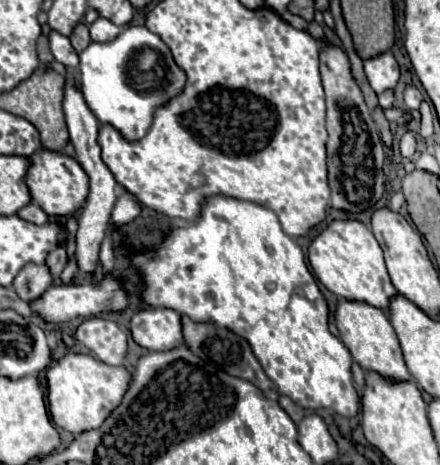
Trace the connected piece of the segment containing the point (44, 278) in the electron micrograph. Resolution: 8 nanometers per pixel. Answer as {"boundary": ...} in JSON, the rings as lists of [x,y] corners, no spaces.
{"boundary":[[[29,262],[13,280],[13,288],[17,292],[17,296],[25,302],[35,302],[37,298],[41,298],[41,294],[45,294],[45,290],[49,290],[53,286],[55,276],[51,274],[49,266],[45,264],[35,264]]]}

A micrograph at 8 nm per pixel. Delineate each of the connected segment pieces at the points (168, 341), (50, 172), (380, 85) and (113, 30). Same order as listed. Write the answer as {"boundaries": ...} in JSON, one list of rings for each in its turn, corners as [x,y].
{"boundaries":[[[[145,308],[131,318],[135,344],[147,350],[171,350],[183,344],[181,314],[171,308]]],[[[37,150],[31,156],[33,166],[27,172],[27,186],[31,198],[37,206],[41,206],[49,216],[73,216],[79,212],[89,196],[89,178],[77,160],[49,150]]],[[[391,52],[379,54],[377,58],[367,58],[363,62],[363,66],[365,66],[369,84],[377,94],[387,88],[395,88],[395,84],[399,80],[399,66]]],[[[97,18],[89,26],[89,30],[91,30],[91,40],[93,42],[109,42],[109,40],[113,40],[121,32],[121,26],[115,26],[107,18]]]]}

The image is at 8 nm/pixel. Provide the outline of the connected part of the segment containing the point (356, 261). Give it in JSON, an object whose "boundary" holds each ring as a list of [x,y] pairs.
{"boundary":[[[333,220],[309,246],[309,264],[315,276],[335,296],[351,302],[365,302],[379,310],[389,310],[389,298],[397,294],[383,258],[383,250],[373,232],[355,220]]]}

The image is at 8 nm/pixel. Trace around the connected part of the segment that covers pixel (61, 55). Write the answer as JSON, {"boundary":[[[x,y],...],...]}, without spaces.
{"boundary":[[[51,30],[49,34],[49,46],[51,46],[51,52],[55,56],[57,62],[65,64],[67,68],[77,68],[79,66],[79,54],[75,52],[75,48],[71,46],[69,38],[57,34]]]}

